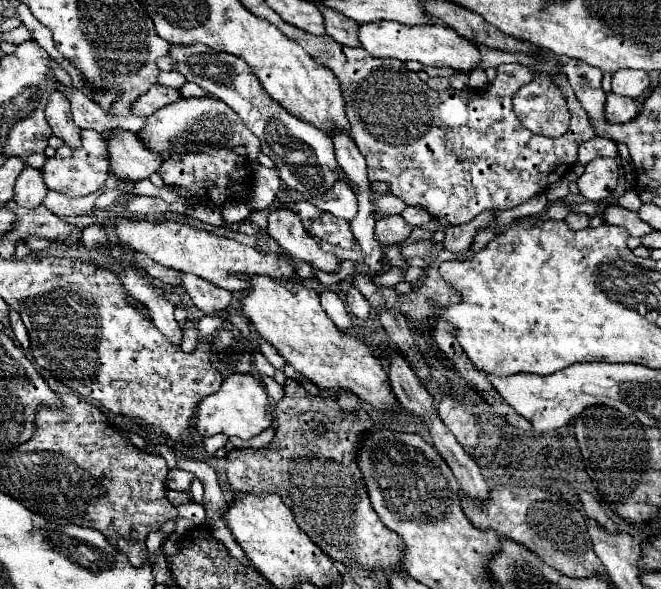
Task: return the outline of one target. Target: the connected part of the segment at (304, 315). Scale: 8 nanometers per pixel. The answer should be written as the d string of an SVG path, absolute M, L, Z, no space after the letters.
M265 275L243 279L251 283L251 287L241 297L245 317L297 373L301 373L319 389L329 389L333 393L351 391L377 411L397 409L397 397L391 391L389 377L381 361L361 339L335 327L335 323L323 311L319 295L311 289L311 281L275 281Z

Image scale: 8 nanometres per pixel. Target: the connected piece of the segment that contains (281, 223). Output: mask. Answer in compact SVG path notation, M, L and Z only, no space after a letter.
M271 209L267 235L273 237L287 255L291 255L319 271L337 273L341 267L339 257L323 251L319 247L317 239L305 235L301 219L295 213L291 213L289 209Z

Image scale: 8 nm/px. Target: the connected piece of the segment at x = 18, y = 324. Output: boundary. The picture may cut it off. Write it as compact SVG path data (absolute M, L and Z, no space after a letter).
M11 311L9 319L11 319L11 329L13 329L15 339L19 341L19 345L21 345L23 349L29 349L29 337L27 337L27 329L25 329L25 325L23 325L21 317L19 317L15 311Z

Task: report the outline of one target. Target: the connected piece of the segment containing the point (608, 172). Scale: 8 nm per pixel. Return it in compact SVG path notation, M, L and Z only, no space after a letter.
M593 159L591 163L585 165L585 171L581 179L577 181L579 193L587 201L603 201L609 199L617 187L619 179L619 165L615 159Z

